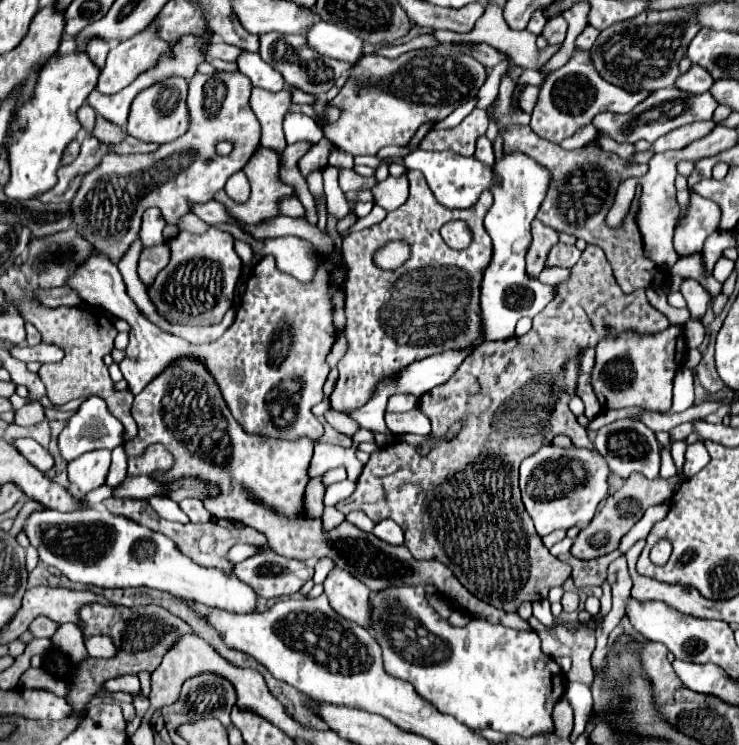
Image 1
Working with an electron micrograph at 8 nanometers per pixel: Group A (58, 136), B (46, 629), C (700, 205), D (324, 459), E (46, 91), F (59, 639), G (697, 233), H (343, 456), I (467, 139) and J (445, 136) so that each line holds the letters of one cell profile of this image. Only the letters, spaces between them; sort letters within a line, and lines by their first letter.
A E
B
C G
D H
F
I J

